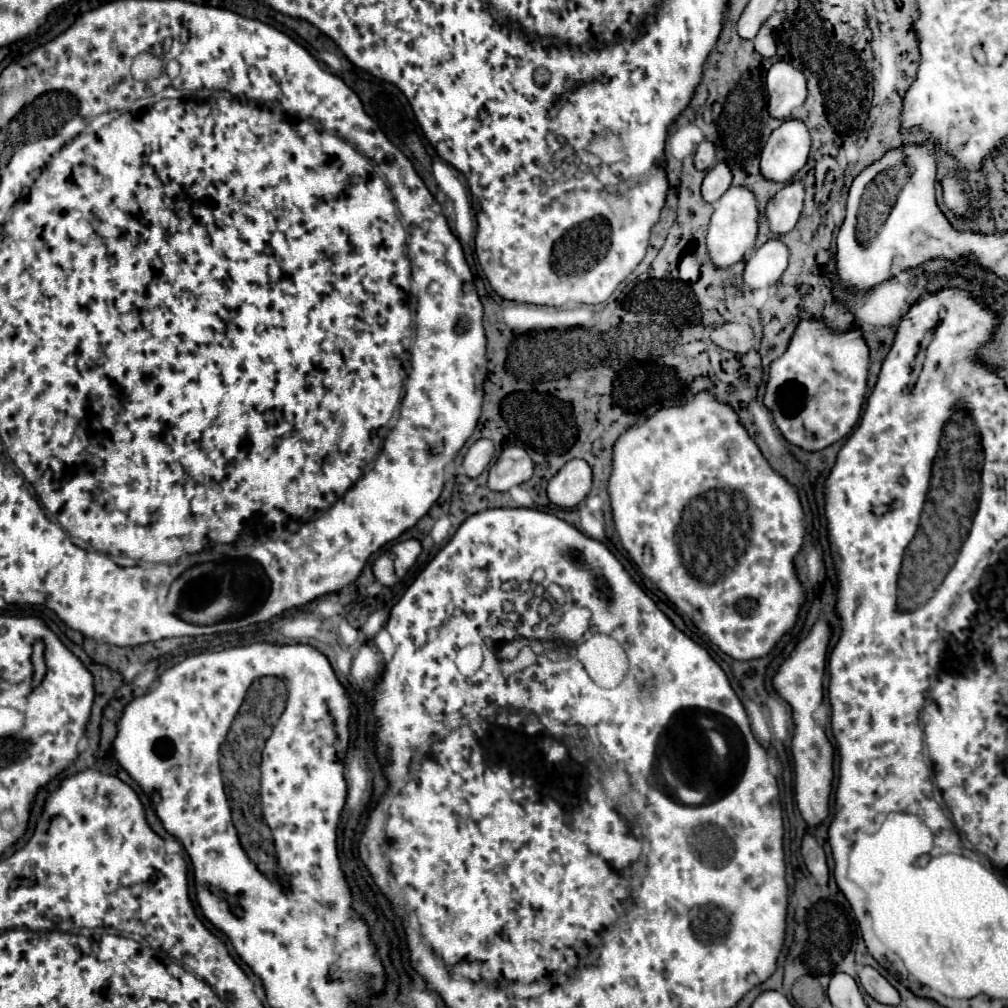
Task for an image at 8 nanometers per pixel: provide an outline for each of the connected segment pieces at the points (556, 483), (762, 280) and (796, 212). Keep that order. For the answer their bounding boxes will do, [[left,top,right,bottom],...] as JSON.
[[546,459,592,507],[744,239,788,289],[766,181,806,235]]

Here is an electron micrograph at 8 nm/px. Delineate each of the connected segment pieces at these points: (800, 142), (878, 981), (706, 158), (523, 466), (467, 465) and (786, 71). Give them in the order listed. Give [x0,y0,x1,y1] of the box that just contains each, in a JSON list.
[[760,119,810,183],[860,967,900,1007],[694,139,716,171],[488,445,534,491],[462,439,494,477],[766,61,806,119]]

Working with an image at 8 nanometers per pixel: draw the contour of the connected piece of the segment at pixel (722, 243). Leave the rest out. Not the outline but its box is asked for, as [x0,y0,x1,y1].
[706,185,760,267]

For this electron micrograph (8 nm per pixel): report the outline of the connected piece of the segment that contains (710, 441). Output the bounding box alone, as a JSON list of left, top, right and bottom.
[608,391,806,661]

